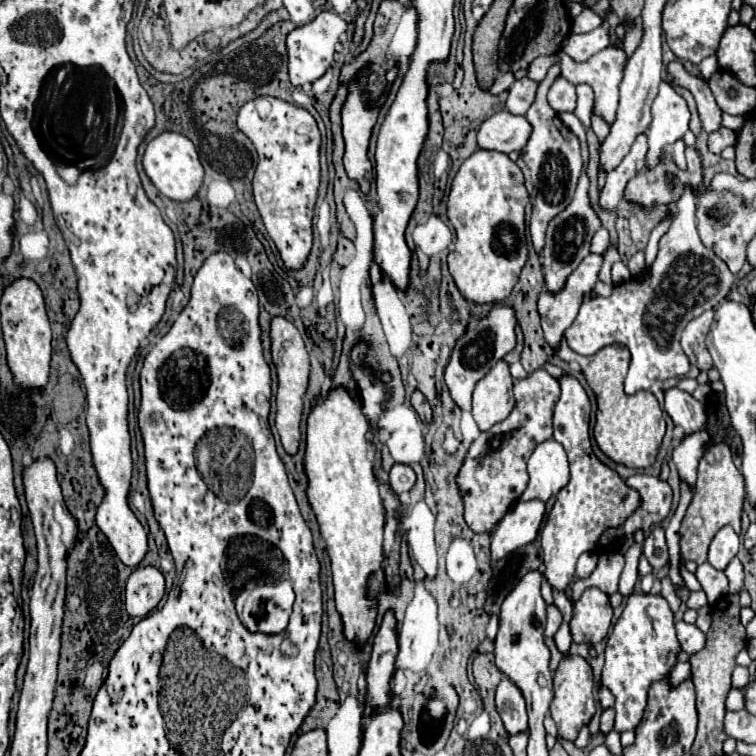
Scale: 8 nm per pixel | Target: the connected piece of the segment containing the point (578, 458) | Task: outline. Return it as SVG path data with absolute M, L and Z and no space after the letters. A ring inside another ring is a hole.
M570 375L560 379L562 397L554 409L554 439L564 447L570 461L570 481L560 489L552 511L542 527L544 579L556 591L566 591L574 581L576 561L582 553L608 553L612 545L602 545L600 537L606 529L622 527L624 519L640 505L636 489L628 487L616 471L596 459L590 443L590 399L584 387Z

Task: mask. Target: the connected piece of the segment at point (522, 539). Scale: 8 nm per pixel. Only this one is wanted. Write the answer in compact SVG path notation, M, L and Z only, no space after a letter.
M518 501L492 533L492 561L528 545L538 535L544 519L544 501Z

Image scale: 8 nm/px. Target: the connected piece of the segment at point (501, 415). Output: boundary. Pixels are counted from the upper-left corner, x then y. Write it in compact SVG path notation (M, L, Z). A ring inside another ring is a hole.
M498 361L486 377L476 383L472 399L472 415L480 431L504 421L514 407L512 375L506 361Z

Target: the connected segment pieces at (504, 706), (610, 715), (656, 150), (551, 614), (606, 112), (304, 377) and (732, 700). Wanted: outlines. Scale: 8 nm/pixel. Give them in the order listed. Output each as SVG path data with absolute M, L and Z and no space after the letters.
M504 677L496 689L496 709L510 735L516 735L528 729L524 695L508 677Z
M609 708L604 710L600 717L600 731L607 735L610 731L613 730L615 719L615 711L614 708Z
M666 83L659 85L658 97L652 105L652 123L648 127L648 153L646 167L652 169L660 163L664 147L676 143L688 131L690 111L686 101Z
M550 605L548 607L548 625L546 625L546 637L554 637L554 633L558 631L558 627L560 627L560 623L562 623L562 615L560 615L560 611L556 609L556 605Z
M610 45L610 47L602 49L600 53L592 55L590 59L578 63L578 61L574 61L570 55L566 55L564 51L560 51L560 53L550 55L550 57L538 57L538 59L534 59L534 61L530 63L530 67L528 67L528 77L530 77L530 79L536 79L536 81L542 81L544 75L546 75L546 71L548 71L554 63L560 65L562 77L568 79L570 83L574 83L574 85L586 83L586 85L590 85L590 87L594 89L594 107L592 107L592 113L598 115L598 117L602 117L608 125L612 125L614 119L616 119L616 107L618 107L618 85L620 85L620 81L622 81L622 77L624 77L624 69L626 69L626 65L628 65L626 53L624 53L622 49Z
M274 317L270 335L272 335L272 361L276 365L276 375L278 375L276 429L280 433L280 439L282 439L282 445L284 445L286 453L288 455L296 455L298 445L300 445L300 419L302 419L302 409L304 409L302 397L304 397L304 393L308 389L310 359L308 359L308 351L304 347L300 331L288 319Z
M732 689L726 699L726 709L728 711L740 711L744 709L744 693L740 689Z

